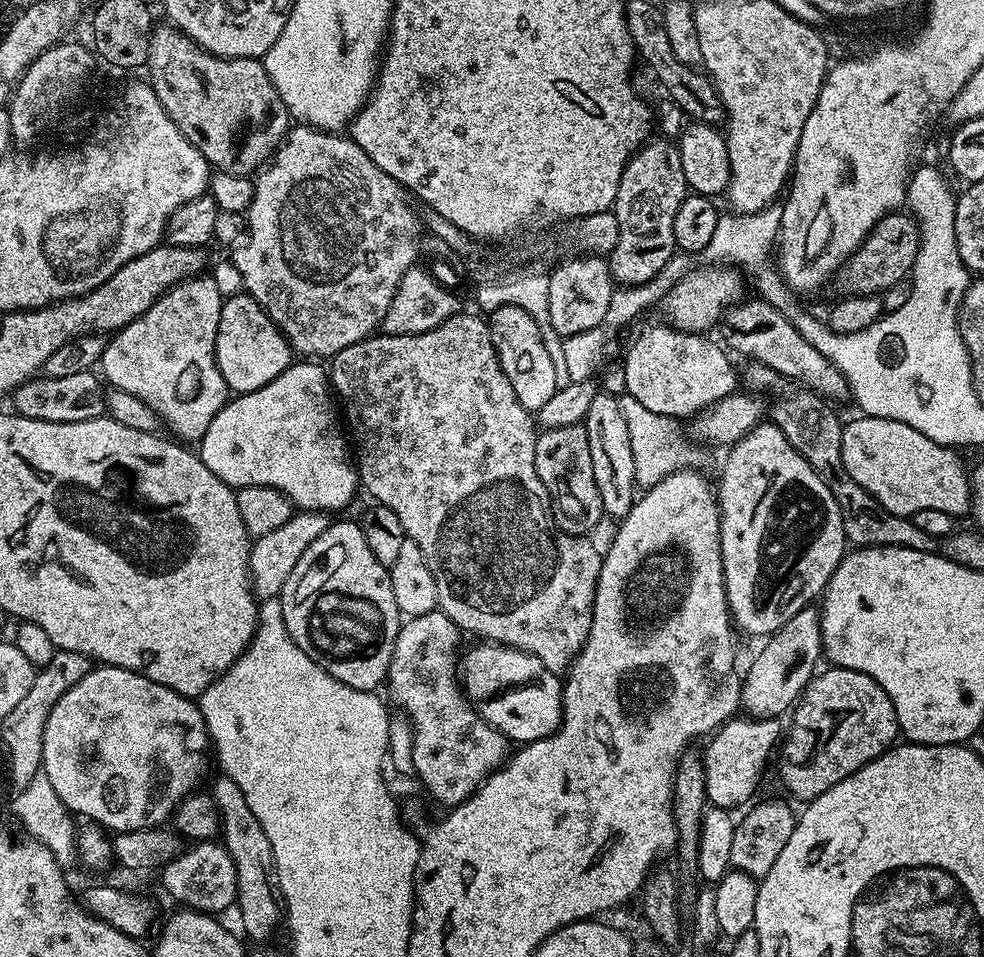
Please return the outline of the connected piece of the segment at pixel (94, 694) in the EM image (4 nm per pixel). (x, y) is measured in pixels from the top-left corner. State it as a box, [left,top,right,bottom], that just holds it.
[42,666,209,833]

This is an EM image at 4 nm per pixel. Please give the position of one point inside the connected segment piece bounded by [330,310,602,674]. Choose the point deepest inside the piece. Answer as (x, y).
(444, 442)

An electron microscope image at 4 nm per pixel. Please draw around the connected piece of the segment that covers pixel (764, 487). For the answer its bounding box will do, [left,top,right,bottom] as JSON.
[718,422,846,638]

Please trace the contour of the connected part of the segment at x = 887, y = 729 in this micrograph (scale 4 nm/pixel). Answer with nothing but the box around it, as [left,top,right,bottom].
[779,666,900,802]

